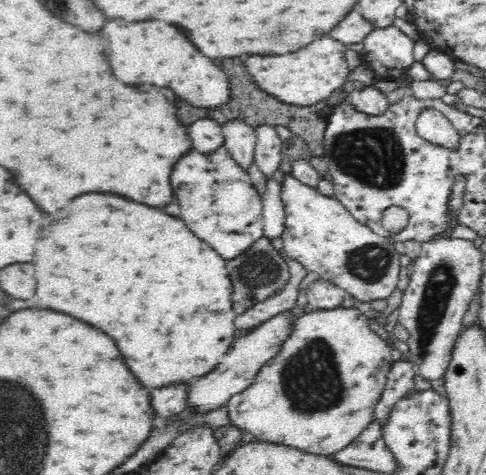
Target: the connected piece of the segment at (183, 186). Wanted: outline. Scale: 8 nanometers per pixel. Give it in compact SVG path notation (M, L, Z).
M225 143L208 152L192 147L182 153L173 164L170 182L184 222L226 260L238 256L265 236L263 194L252 185L248 168L234 159Z

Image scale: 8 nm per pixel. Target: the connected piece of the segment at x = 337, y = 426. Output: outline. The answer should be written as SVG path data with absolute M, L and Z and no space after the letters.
M341 307L326 311L310 309L302 313L291 342L284 345L284 350L264 366L254 384L231 396L226 403L228 424L248 430L257 441L315 455L342 450L357 440L374 419L388 374L396 363L391 357L391 342L370 328L364 312L355 307Z

